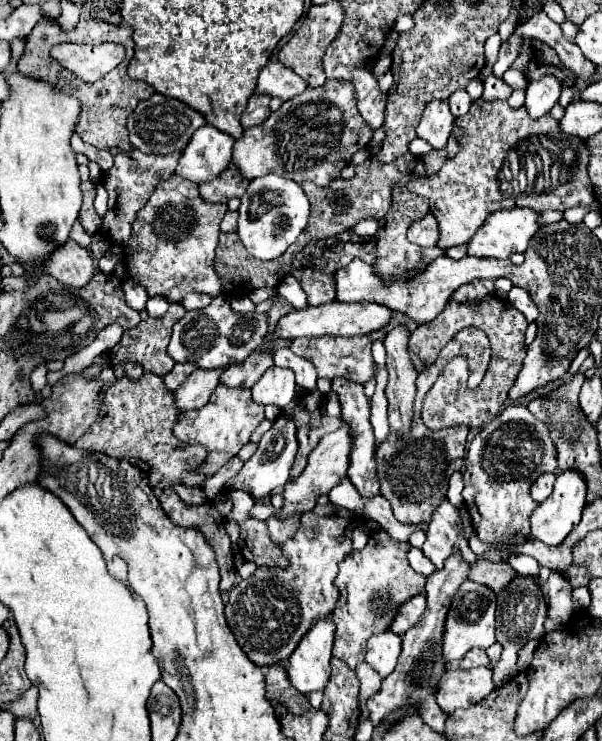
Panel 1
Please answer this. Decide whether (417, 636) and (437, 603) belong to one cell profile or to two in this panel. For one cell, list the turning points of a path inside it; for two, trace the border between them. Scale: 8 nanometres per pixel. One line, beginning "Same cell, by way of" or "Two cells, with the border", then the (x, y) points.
Same cell, by way of (432, 622)

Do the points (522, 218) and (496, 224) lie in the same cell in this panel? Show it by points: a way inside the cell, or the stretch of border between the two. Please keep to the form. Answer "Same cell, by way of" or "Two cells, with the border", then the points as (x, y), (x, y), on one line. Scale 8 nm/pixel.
Same cell, by way of (509, 224)

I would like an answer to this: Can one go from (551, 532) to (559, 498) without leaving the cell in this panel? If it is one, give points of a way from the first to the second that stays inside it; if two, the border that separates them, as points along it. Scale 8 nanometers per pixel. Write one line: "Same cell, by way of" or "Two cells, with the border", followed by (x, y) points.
Same cell, by way of (555, 515)

